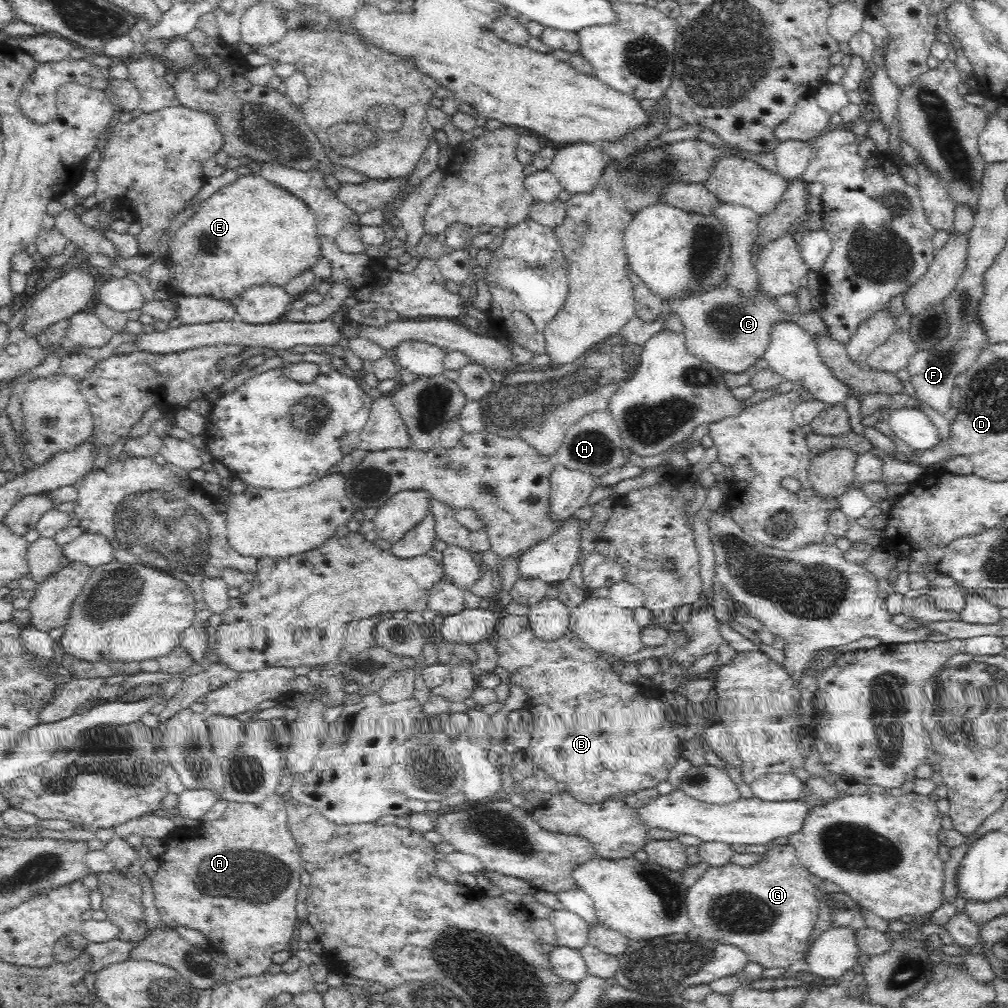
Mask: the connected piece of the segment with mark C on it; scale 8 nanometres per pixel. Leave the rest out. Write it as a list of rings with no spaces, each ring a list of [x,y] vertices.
[[[728,286],[690,296],[680,302],[670,302],[667,310],[680,315],[688,352],[726,374],[739,373],[754,365],[768,346],[771,324],[774,321],[790,321],[792,318],[780,312],[773,304],[773,299],[765,296],[761,289],[756,298],[745,300],[737,290]]]

